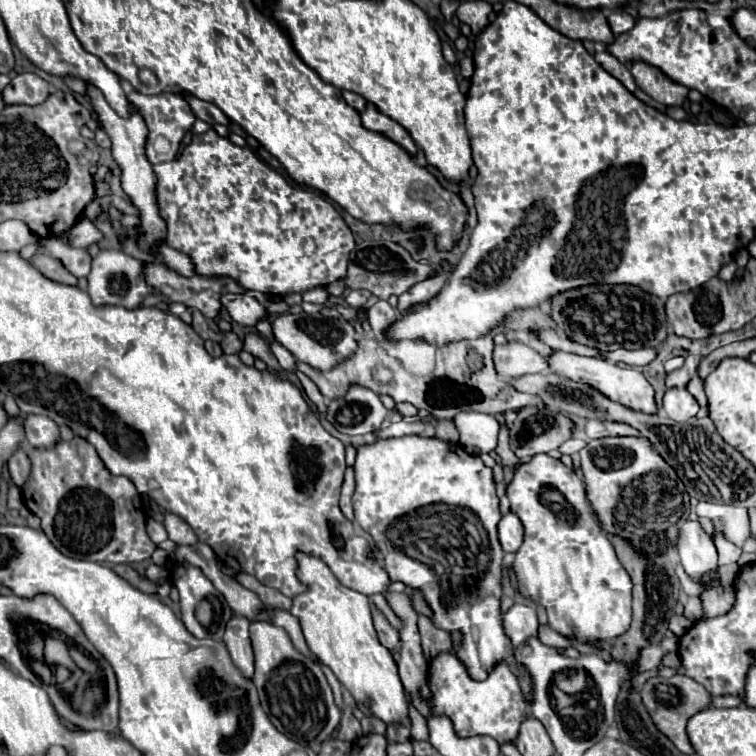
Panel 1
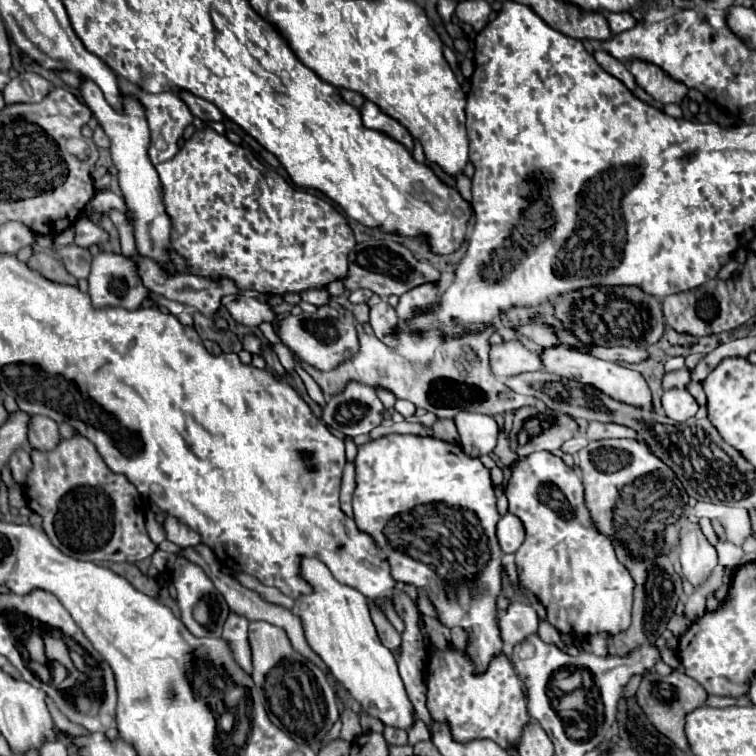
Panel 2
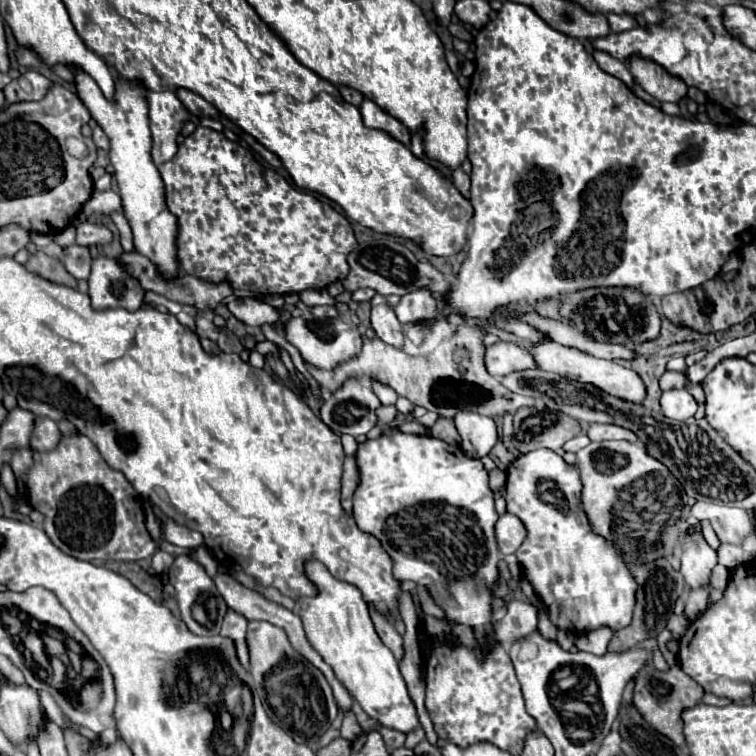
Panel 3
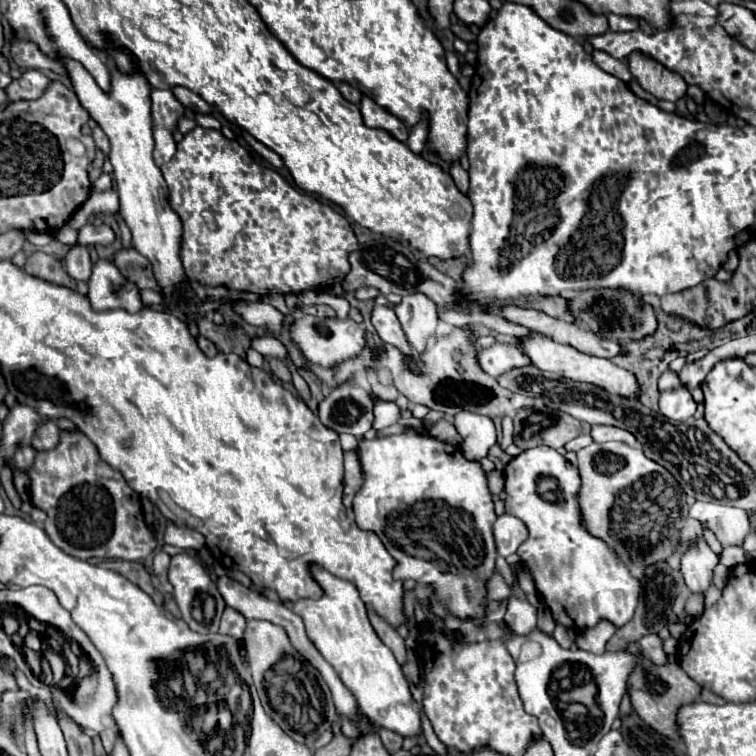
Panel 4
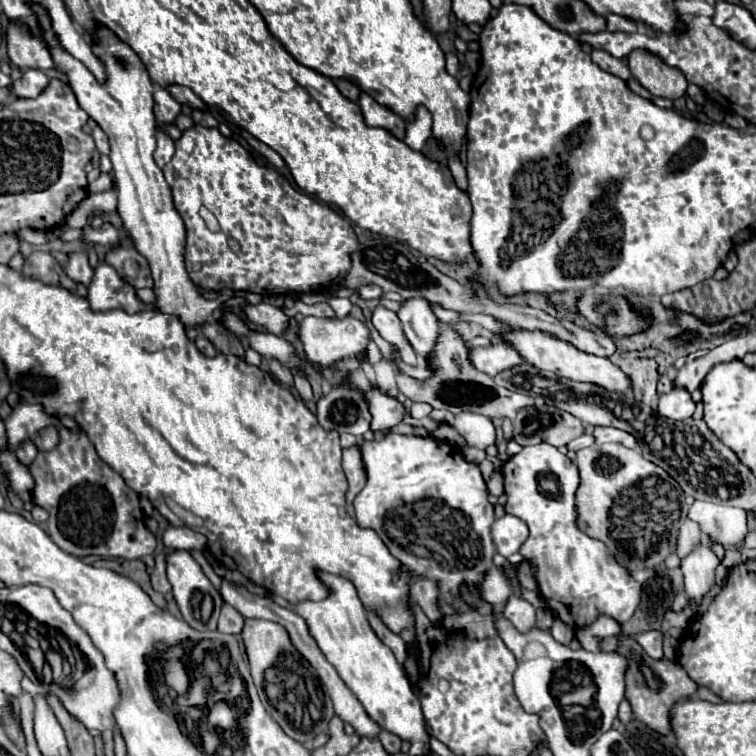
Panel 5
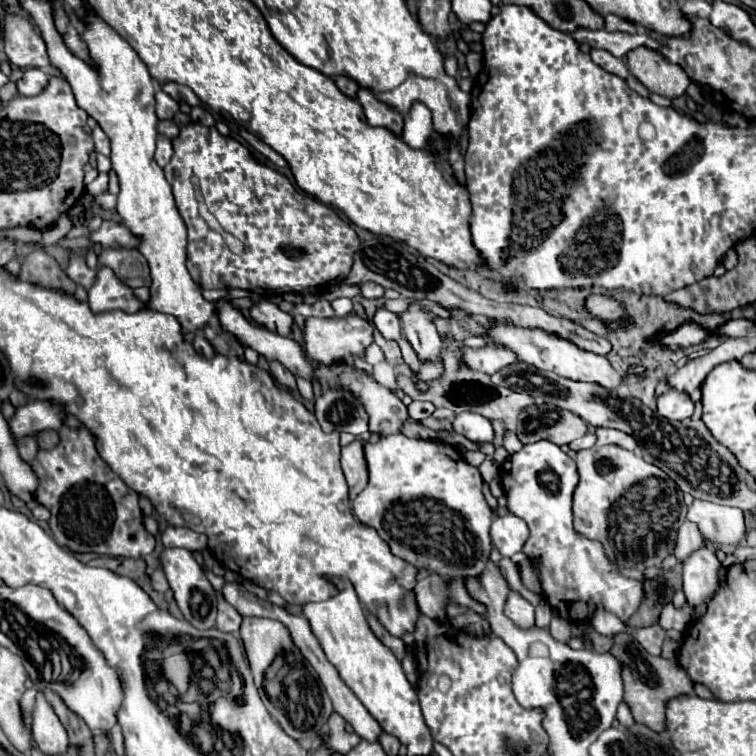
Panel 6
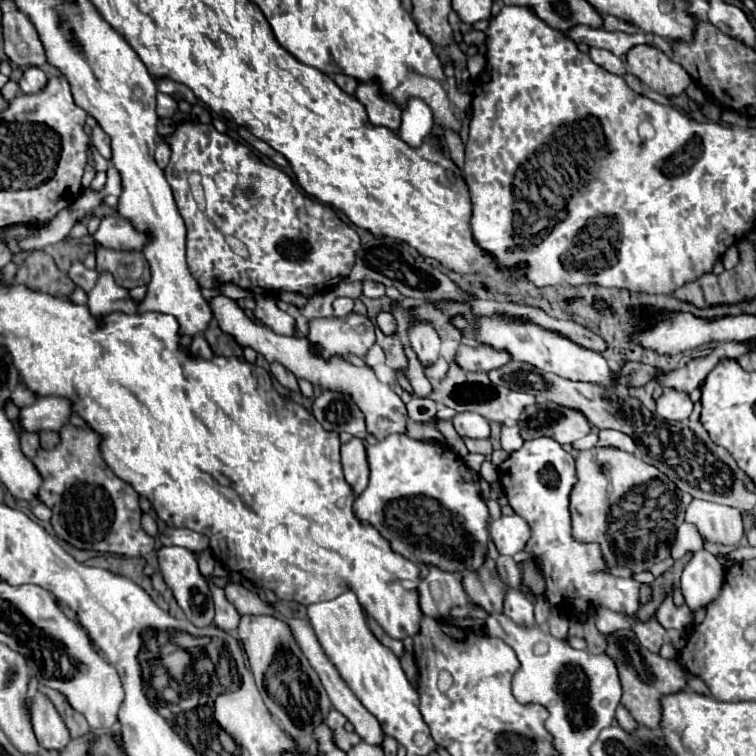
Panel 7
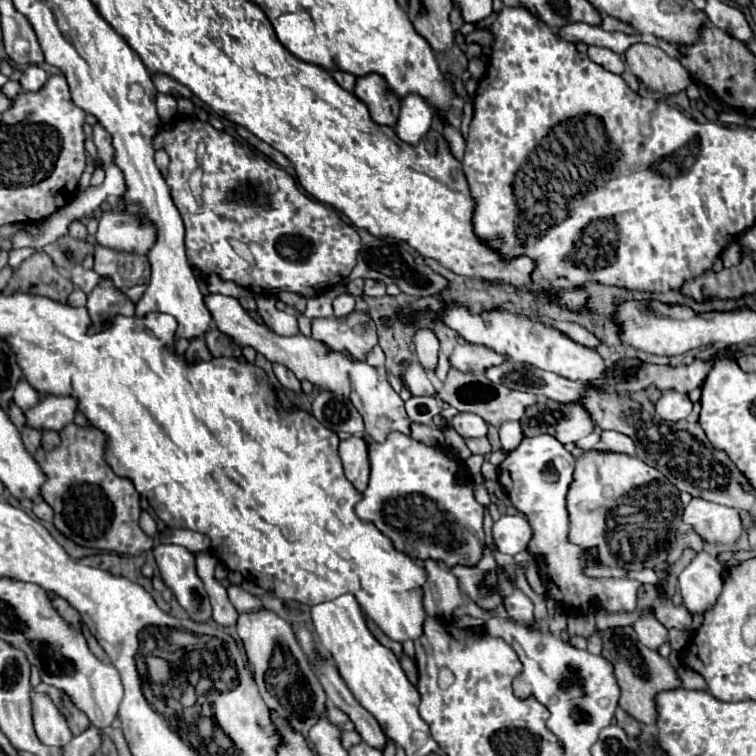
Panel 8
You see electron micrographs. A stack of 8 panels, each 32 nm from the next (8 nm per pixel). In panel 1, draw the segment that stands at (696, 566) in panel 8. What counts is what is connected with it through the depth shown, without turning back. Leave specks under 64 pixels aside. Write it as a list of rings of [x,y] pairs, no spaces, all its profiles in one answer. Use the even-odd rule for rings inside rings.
[[[686,520],[680,528],[678,538],[678,550],[680,560],[684,566],[684,572],[698,582],[704,574],[708,574],[714,566],[718,566],[718,552],[714,548],[714,542],[710,536],[702,530],[700,522]]]

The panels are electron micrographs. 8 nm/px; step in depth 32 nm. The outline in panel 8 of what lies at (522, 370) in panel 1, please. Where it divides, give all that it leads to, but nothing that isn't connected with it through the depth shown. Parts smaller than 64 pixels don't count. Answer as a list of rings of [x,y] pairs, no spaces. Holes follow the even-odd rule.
[[[456,344],[448,362],[450,366],[458,368],[460,372],[484,372],[484,368],[502,364],[506,358],[496,354],[494,350],[486,348],[486,346],[478,346],[478,344]]]

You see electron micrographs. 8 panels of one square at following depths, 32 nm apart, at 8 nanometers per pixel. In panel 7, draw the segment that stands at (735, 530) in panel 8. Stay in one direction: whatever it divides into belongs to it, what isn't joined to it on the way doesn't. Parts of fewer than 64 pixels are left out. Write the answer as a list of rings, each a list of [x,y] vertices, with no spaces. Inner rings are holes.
[[[692,500],[688,504],[686,522],[694,524],[708,542],[736,546],[744,534],[740,510],[706,500]]]

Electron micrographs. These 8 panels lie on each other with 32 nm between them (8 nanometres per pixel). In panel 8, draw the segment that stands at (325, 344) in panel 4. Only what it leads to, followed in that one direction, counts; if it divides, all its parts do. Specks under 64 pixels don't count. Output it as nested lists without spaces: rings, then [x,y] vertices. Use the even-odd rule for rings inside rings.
[[[352,312],[344,318],[318,318],[312,322],[312,338],[328,344],[332,350],[348,352],[356,360],[364,360],[378,344],[376,324],[368,314]]]

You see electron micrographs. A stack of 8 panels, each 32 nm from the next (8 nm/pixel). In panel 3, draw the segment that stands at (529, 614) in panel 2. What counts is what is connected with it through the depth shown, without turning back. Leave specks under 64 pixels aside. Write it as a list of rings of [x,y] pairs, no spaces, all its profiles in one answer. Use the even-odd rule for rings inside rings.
[[[510,598],[504,618],[494,622],[494,638],[508,648],[514,640],[524,638],[536,630],[538,624],[536,616],[538,610],[530,602]]]

